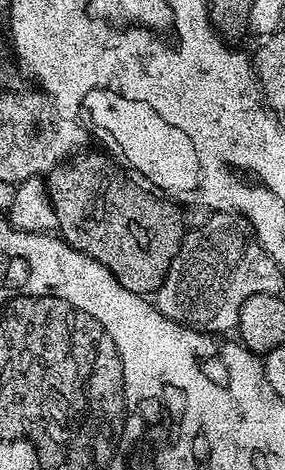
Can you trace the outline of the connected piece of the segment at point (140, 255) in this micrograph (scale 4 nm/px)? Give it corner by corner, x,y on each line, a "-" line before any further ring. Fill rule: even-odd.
84,152
65,159
46,177
54,215
58,215
59,236
67,245
102,263
126,291
155,294
184,242
181,206
149,191
143,184
128,181
106,154

